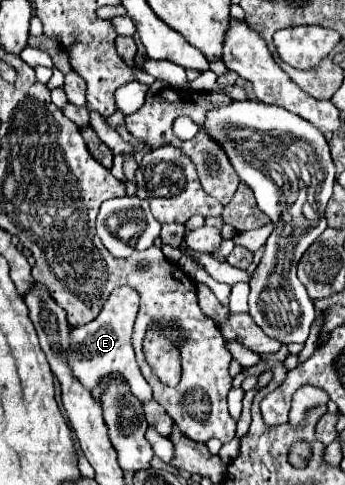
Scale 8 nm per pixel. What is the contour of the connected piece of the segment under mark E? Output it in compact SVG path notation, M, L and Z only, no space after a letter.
M118 287L110 293L110 297L106 299L100 315L78 329L72 329L72 345L70 345L70 367L76 379L82 381L82 385L86 385L90 391L98 385L98 381L112 373L112 371L120 371L122 375L126 375L132 393L140 399L140 401L148 401L152 399L152 387L146 383L144 375L140 373L140 367L136 363L134 357L134 349L132 349L132 327L136 321L136 313L138 313L138 303L140 303L140 295L136 289L130 287Z

